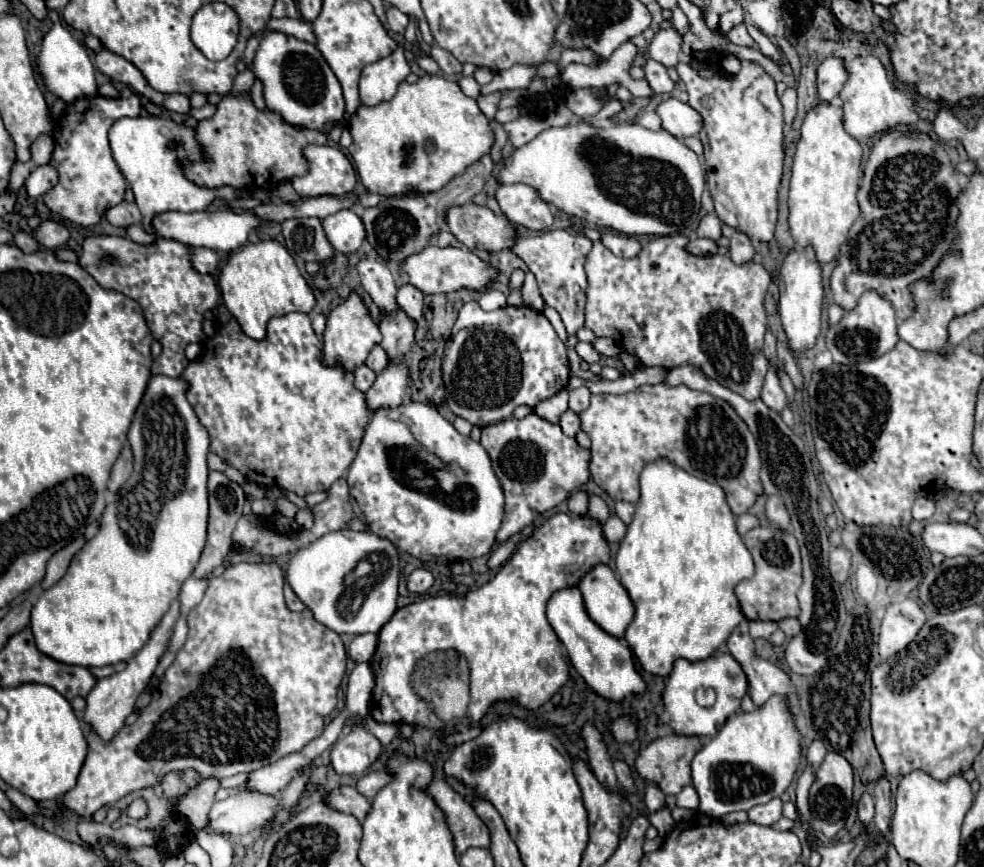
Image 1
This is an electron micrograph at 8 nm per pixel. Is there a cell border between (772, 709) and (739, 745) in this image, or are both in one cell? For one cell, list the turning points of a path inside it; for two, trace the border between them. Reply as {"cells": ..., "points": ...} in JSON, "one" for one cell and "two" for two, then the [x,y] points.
{"cells":"one","points":[[764,741]]}

